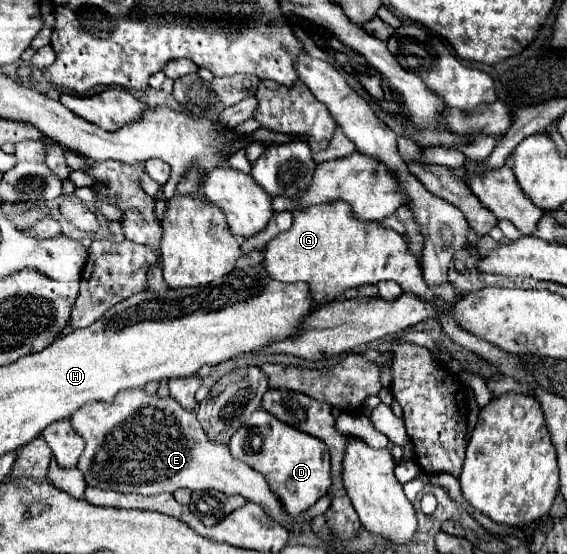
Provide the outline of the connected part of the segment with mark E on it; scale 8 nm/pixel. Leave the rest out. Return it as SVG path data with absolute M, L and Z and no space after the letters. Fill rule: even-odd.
M124 389L124 393L118 393L112 403L94 401L92 405L84 405L84 409L78 409L72 415L70 423L86 443L78 461L78 469L82 471L86 483L92 487L114 489L120 493L140 493L140 495L156 495L164 491L174 493L176 489L190 489L190 491L216 489L226 495L242 495L244 499L262 505L264 511L274 521L276 519L282 521L282 525L286 525L290 531L298 521L284 513L280 499L276 497L276 493L272 493L272 487L268 485L268 481L264 481L262 473L256 473L250 465L244 465L244 461L236 461L230 455L228 445L210 441L200 421L196 419L196 411L180 407L172 397L158 397L156 393L152 395L146 389Z

